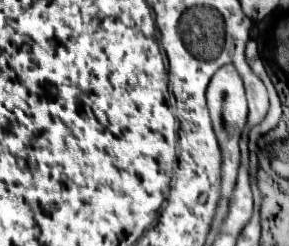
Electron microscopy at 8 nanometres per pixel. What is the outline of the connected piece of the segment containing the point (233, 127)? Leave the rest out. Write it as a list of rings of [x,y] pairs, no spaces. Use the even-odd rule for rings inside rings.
[[[232,65],[220,67],[220,71],[212,77],[212,81],[210,81],[210,85],[208,85],[208,91],[206,91],[206,99],[208,99],[208,109],[210,109],[214,133],[216,133],[220,151],[222,151],[222,199],[218,201],[216,217],[226,217],[228,199],[230,199],[230,193],[232,193],[232,189],[234,189],[236,173],[238,173],[238,165],[240,165],[238,141],[240,141],[242,129],[244,129],[244,125],[246,125],[246,117],[248,117],[244,85],[242,85],[242,79],[240,79],[240,75],[236,73],[236,69],[234,69]]]

